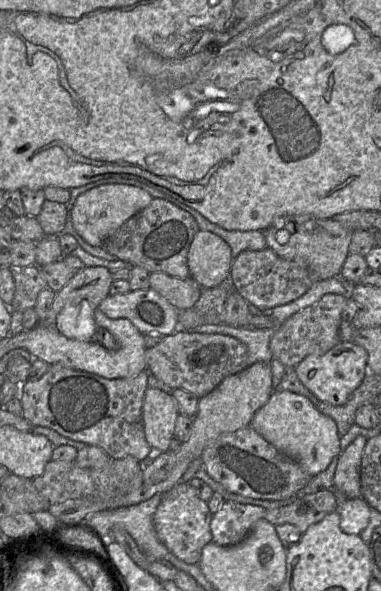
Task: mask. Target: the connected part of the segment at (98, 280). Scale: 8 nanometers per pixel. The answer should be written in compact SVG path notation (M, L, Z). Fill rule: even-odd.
M85 267L74 274L71 280L56 293L52 309L40 325L53 326L67 306L93 309L108 296L113 282L111 272L105 267Z

